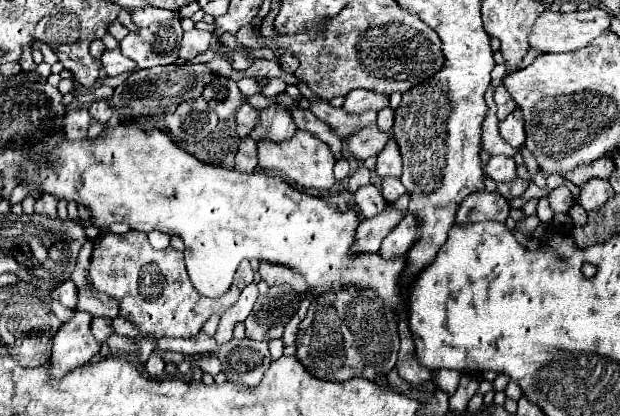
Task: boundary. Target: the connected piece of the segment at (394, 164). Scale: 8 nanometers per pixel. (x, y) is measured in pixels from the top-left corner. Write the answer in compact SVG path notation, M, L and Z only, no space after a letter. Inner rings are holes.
M390 137L388 145L378 153L376 173L380 177L400 177L402 175L402 157L400 157L400 149L394 137Z

